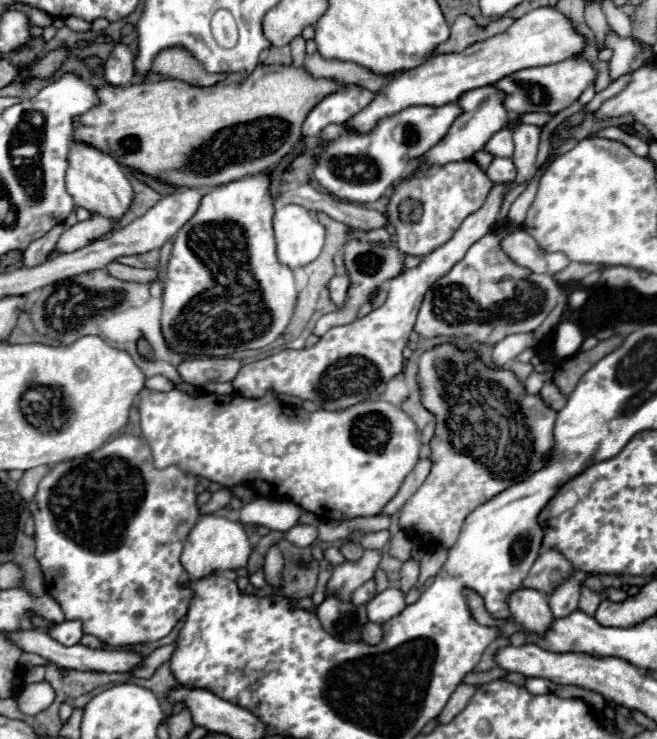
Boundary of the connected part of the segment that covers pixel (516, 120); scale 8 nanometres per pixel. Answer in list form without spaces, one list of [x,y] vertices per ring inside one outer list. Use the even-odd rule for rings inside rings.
[[[514,115],[510,121],[510,131],[514,137],[516,151],[512,155],[512,161],[518,169],[516,183],[524,183],[536,173],[536,153],[538,153],[538,143],[540,143],[540,129],[536,125],[526,125],[520,123],[520,117]]]

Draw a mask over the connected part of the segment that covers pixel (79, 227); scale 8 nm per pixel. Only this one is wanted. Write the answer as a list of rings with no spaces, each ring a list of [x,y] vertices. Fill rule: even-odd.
[[[92,215],[90,221],[82,221],[82,223],[76,223],[74,227],[70,227],[70,229],[66,229],[62,233],[54,253],[70,253],[70,251],[82,249],[90,241],[94,241],[96,237],[108,233],[112,227],[114,227],[112,221],[108,221],[108,219],[100,217],[100,215]]]

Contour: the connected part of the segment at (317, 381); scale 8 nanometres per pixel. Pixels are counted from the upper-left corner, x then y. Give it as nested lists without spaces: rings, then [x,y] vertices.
[[[494,185],[486,203],[464,219],[454,237],[434,249],[428,255],[420,257],[420,265],[414,269],[404,269],[390,281],[388,299],[382,307],[368,313],[362,319],[356,319],[342,327],[332,327],[314,347],[308,349],[282,349],[270,357],[248,363],[240,369],[236,379],[232,381],[238,395],[244,397],[264,397],[268,391],[276,395],[292,395],[302,401],[312,401],[318,409],[340,411],[348,409],[362,401],[372,401],[384,395],[384,389],[392,377],[402,373],[404,367],[404,347],[408,345],[410,331],[414,329],[416,315],[420,311],[420,303],[424,301],[424,293],[432,283],[436,283],[442,275],[446,275],[472,247],[478,239],[490,233],[496,223],[496,215],[502,205],[504,185]]]

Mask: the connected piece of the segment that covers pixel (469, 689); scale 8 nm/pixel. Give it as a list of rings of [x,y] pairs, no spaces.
[[[464,683],[458,685],[458,689],[452,693],[452,697],[446,703],[446,707],[438,715],[438,723],[450,723],[468,705],[468,701],[474,695],[474,691],[476,691],[476,687],[472,687],[472,685],[464,685]]]

